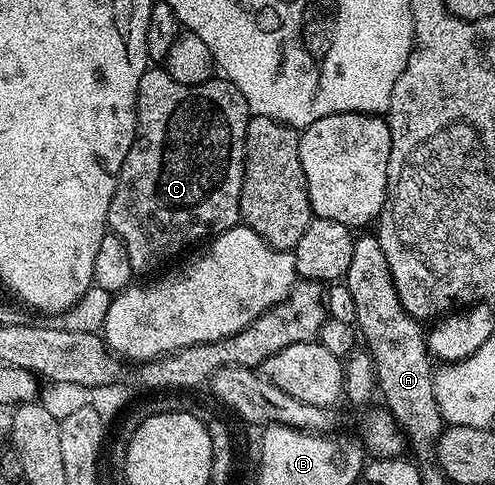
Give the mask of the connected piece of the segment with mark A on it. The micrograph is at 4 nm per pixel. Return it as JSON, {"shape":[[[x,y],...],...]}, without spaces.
{"shape":[[[375,235],[358,236],[354,240],[351,251],[351,267],[347,267],[343,283],[347,287],[347,291],[351,291],[352,297],[355,298],[356,328],[363,338],[364,348],[373,360],[375,385],[379,390],[379,397],[381,393],[382,399],[385,400],[382,401],[384,408],[389,410],[390,415],[401,426],[411,449],[414,449],[421,457],[432,458],[443,428],[441,412],[435,403],[435,387],[433,386],[435,361],[429,351],[426,330],[424,328],[421,330],[422,322],[406,311],[395,291],[393,276],[387,267],[387,255],[383,255],[383,247]]]}

